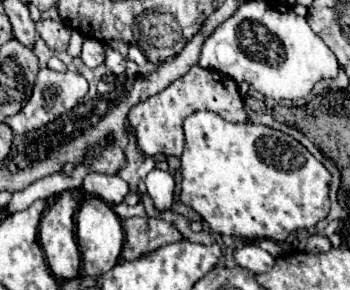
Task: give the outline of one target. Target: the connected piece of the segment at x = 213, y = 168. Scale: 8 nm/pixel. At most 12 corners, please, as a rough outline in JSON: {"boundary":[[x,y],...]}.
{"boundary":[[184,120],[180,200],[212,232],[276,242],[330,210],[298,140]]}

